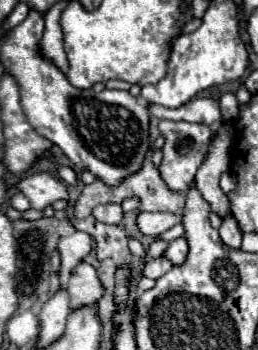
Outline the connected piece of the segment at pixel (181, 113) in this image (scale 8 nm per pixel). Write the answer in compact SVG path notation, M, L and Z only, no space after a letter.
M194 98L188 104L184 104L180 108L174 108L174 110L164 108L164 106L158 106L158 104L150 104L148 108L158 118L198 122L198 124L206 124L210 128L214 128L220 122L220 118L222 118L218 102L212 100L212 98Z

